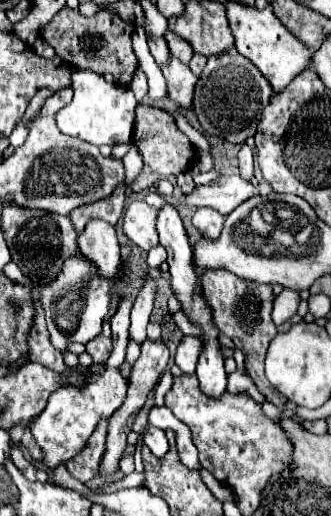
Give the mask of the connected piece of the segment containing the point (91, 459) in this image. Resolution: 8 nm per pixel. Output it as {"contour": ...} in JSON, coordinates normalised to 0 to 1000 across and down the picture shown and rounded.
{"contour":[[[302,814],[260,868],[230,888],[211,891],[211,919],[251,938],[296,919],[302,891],[320,872],[320,841],[326,841],[326,814]]]}

